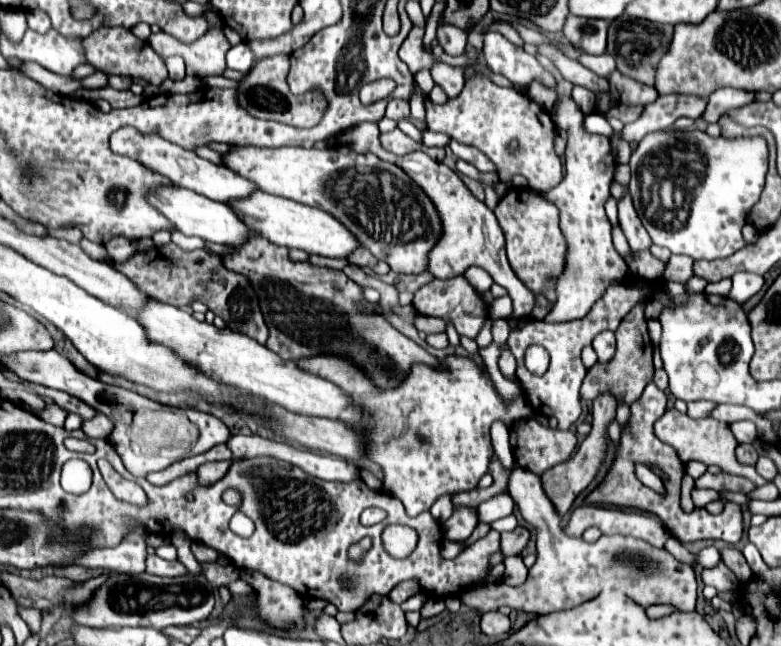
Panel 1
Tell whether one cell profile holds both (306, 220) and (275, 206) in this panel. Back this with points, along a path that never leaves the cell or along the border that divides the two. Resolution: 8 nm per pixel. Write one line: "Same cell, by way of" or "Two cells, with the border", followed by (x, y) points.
Same cell, by way of (291, 215)

